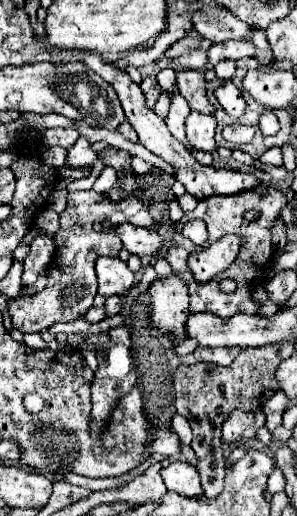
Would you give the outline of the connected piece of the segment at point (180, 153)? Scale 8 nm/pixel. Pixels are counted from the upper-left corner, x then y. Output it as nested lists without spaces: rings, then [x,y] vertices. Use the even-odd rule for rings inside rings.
[[[81,54],[81,62],[87,64],[87,68],[91,68],[95,74],[99,74],[105,82],[109,82],[121,104],[123,104],[123,110],[125,110],[125,116],[129,120],[129,124],[135,126],[135,132],[139,136],[139,144],[143,144],[149,152],[157,154],[159,158],[163,158],[167,164],[173,166],[175,170],[175,178],[187,188],[189,194],[193,194],[195,198],[201,200],[201,196],[213,196],[213,194],[235,194],[235,192],[247,192],[247,190],[253,190],[257,186],[261,186],[261,182],[253,176],[253,174],[243,174],[243,172],[233,172],[229,168],[213,168],[213,166],[201,166],[191,154],[189,150],[171,136],[171,132],[167,130],[165,126],[165,120],[161,120],[151,108],[145,106],[145,96],[143,96],[143,90],[139,88],[139,84],[135,84],[129,74],[125,70],[119,70],[113,62],[109,62],[107,58],[103,56],[95,56],[95,54]]]

